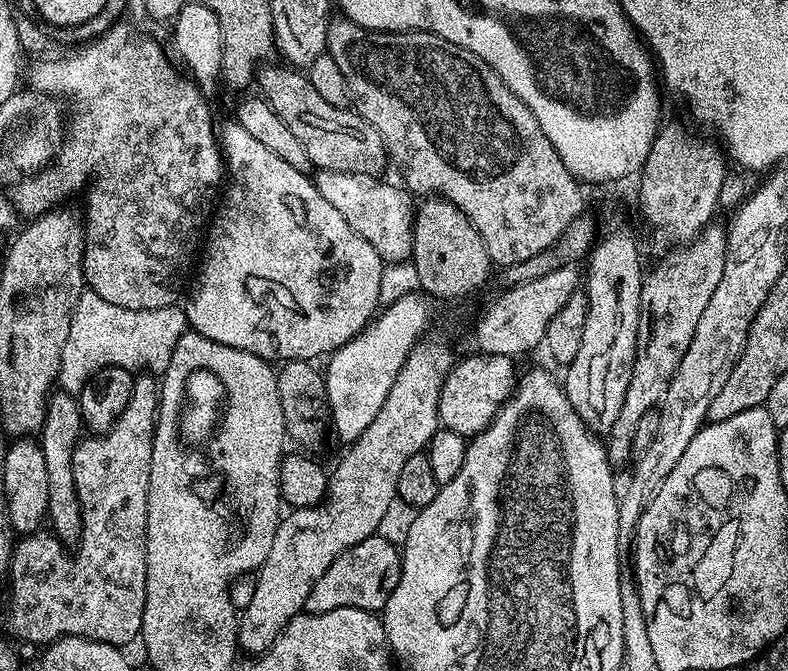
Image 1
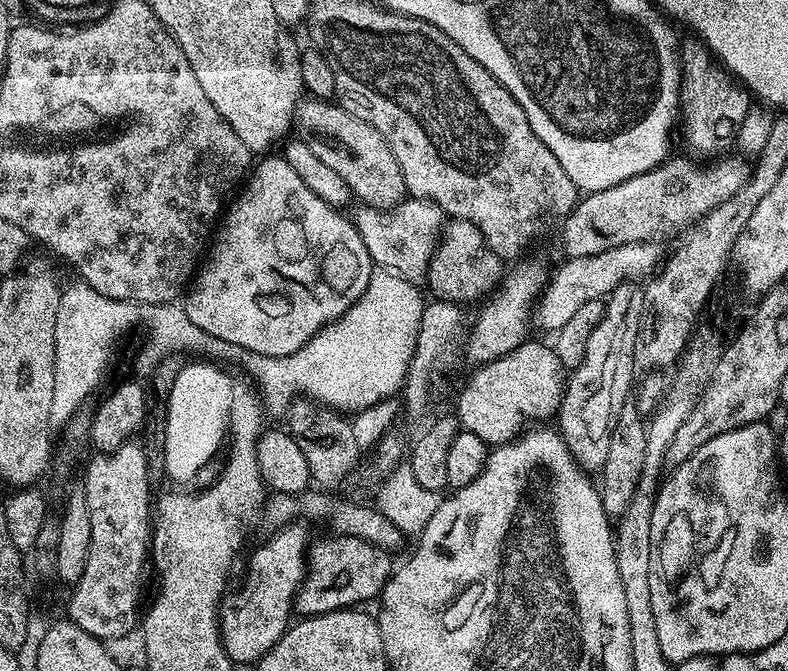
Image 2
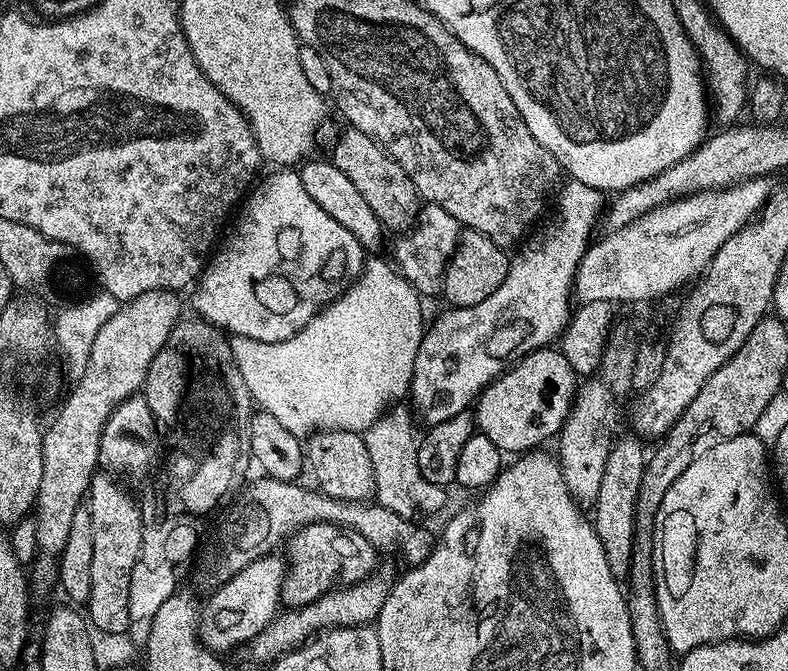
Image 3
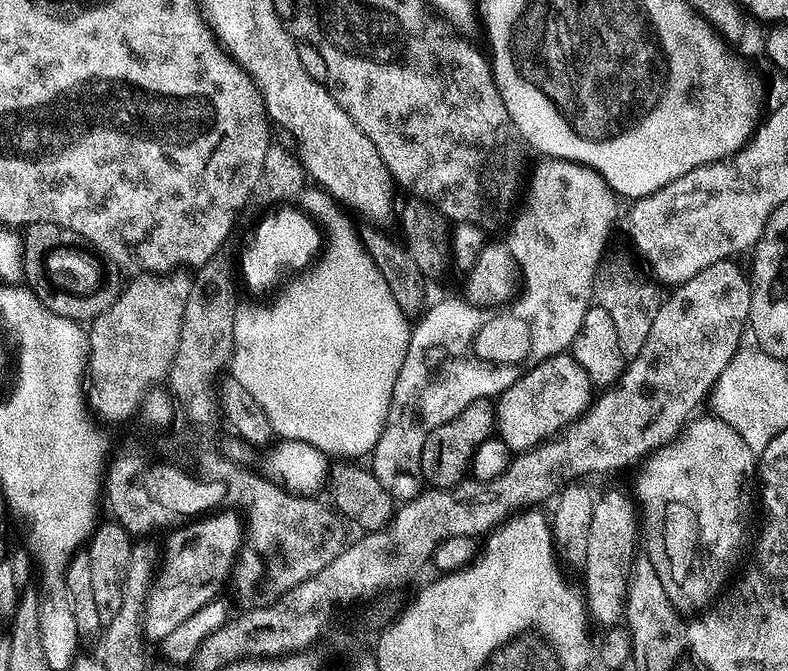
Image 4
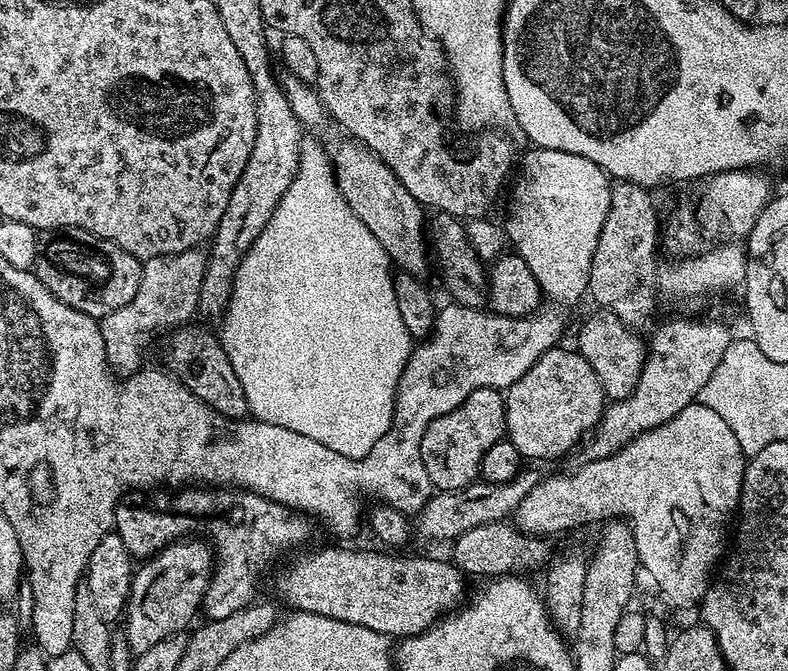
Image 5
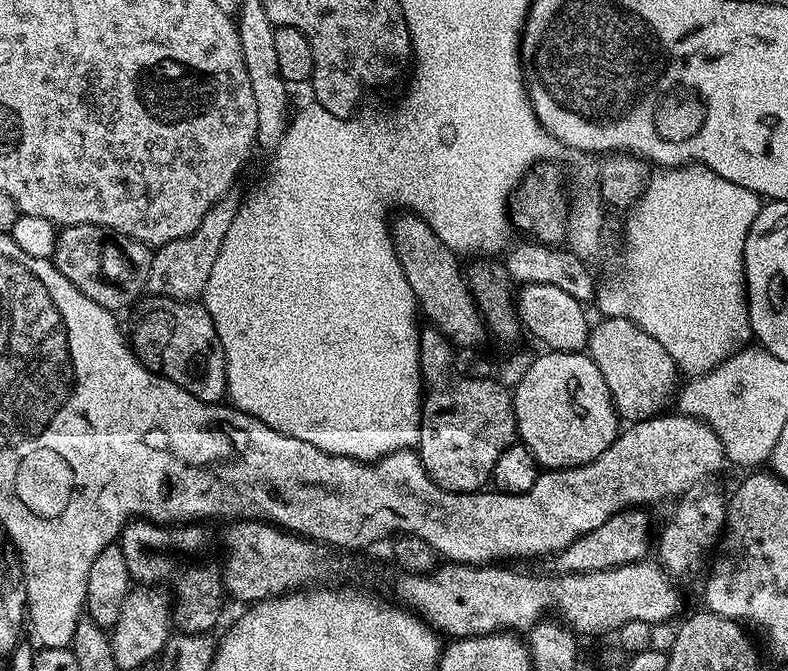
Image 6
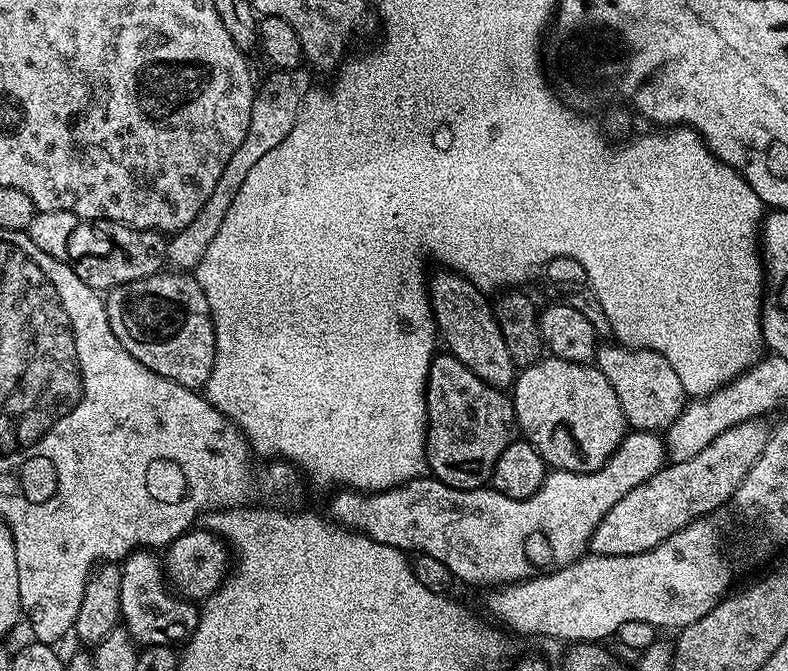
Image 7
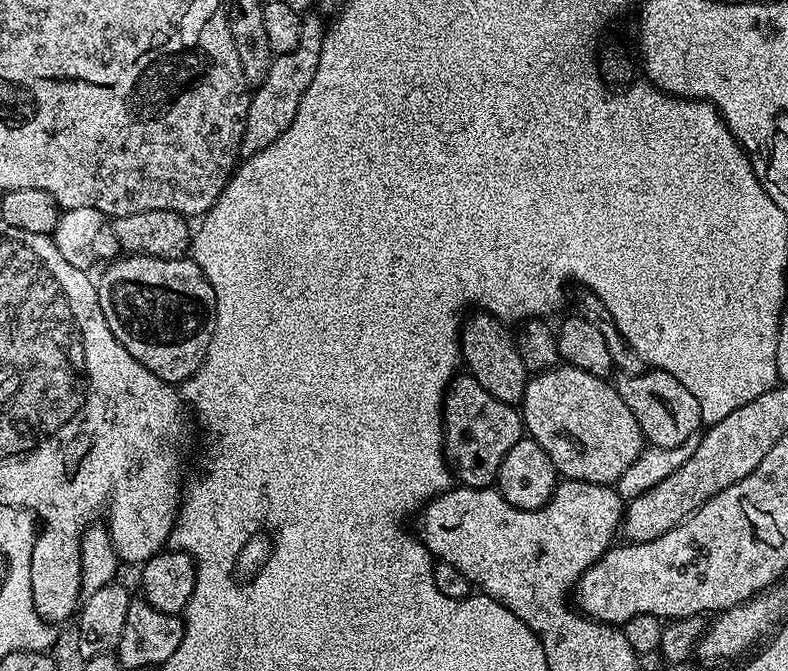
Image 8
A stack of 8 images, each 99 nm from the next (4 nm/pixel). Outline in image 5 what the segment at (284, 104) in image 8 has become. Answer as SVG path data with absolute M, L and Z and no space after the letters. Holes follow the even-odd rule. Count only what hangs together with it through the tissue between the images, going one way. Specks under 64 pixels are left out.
M191 248L173 256L155 256L143 261L142 265L141 278L134 298L98 320L102 334L102 346L108 359L109 369L116 374L131 374L141 371L142 365L145 363L145 361L143 362L144 355L147 354L152 339L159 332L166 331L165 333L167 333L169 330L175 329L181 322L191 321L188 319L191 318L192 314L195 315L196 309L199 307L200 287L204 271L208 265L208 258L203 251Z

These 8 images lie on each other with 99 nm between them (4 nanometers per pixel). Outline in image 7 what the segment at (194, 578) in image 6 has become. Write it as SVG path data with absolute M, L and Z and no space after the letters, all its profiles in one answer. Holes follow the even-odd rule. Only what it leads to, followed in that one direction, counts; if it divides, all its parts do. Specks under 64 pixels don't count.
M155 551L131 552L119 565L122 578L120 614L123 627L128 629L137 645L180 646L192 639L198 630L201 609L193 601L184 599L170 587L166 579L166 568Z

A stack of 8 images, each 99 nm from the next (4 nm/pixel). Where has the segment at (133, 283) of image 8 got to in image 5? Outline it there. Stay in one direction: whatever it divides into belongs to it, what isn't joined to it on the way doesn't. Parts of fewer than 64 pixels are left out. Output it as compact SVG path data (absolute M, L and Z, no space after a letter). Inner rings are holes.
M180 326L171 333L167 371L218 414L235 420L245 419L249 415L246 394L242 390L242 382L238 382L238 374L234 374L234 366L230 366L226 350L213 333L211 336L204 328L188 327L192 326Z

